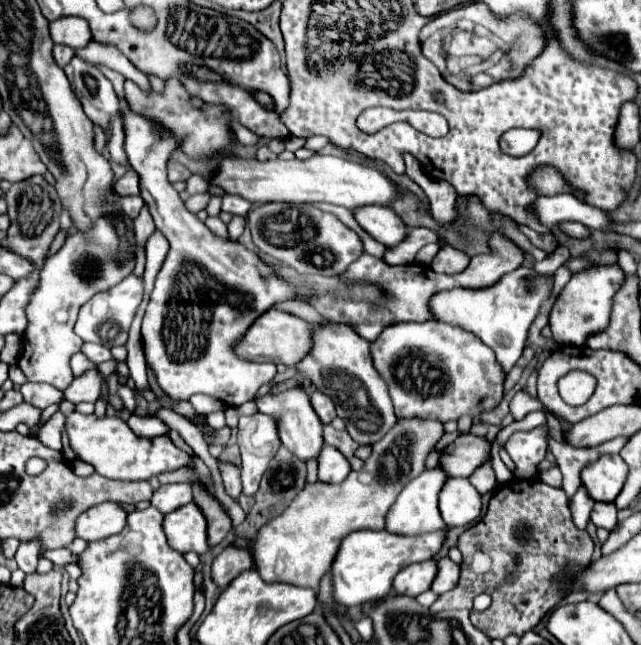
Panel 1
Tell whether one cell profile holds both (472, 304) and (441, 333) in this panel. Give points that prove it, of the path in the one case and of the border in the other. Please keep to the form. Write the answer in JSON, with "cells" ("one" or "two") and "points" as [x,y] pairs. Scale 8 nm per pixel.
{"cells":"two","points":[[431,319],[459,326],[478,336],[486,346],[490,346],[494,350],[498,362],[500,362],[503,371],[507,375]]}

